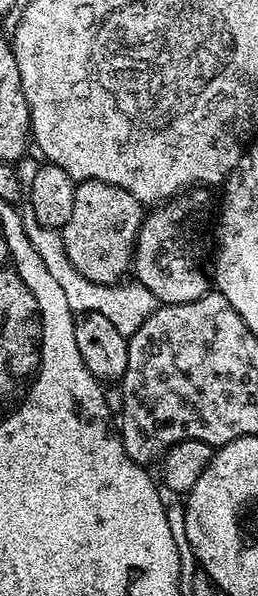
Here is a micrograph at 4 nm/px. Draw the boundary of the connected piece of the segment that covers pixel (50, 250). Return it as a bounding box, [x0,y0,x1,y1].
[22,211,161,338]

